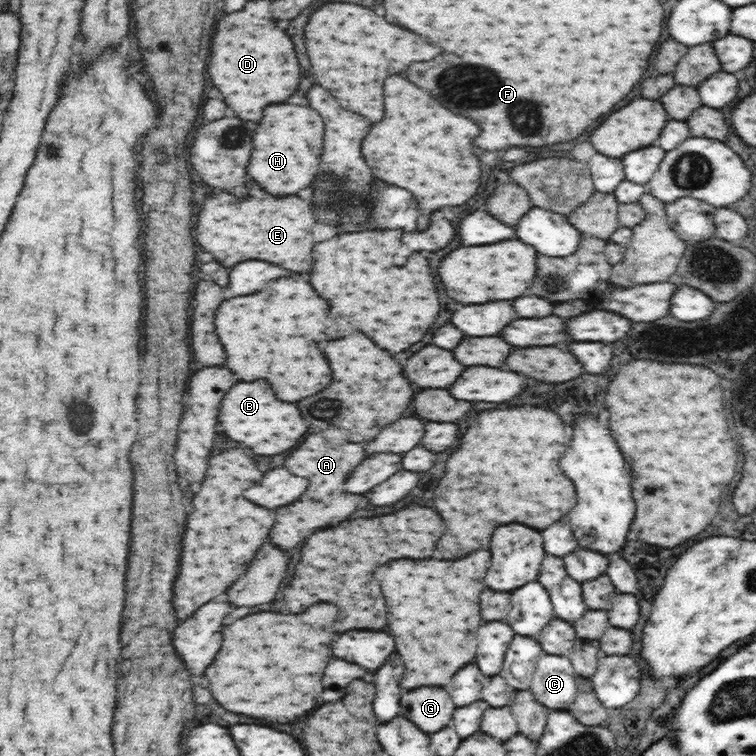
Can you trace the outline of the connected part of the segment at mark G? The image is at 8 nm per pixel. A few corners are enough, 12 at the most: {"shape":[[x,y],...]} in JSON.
{"shape":[[424,686],[402,694],[402,712],[424,732],[450,724],[446,690]]}

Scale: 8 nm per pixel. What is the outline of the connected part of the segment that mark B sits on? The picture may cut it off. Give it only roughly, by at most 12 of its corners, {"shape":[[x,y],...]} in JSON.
{"shape":[[266,380],[234,384],[218,422],[262,456],[308,430]]}

